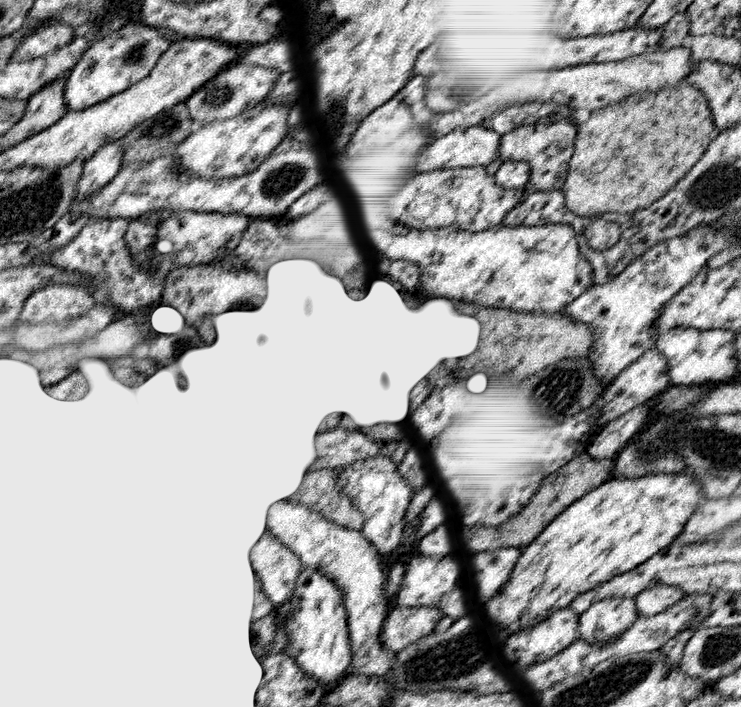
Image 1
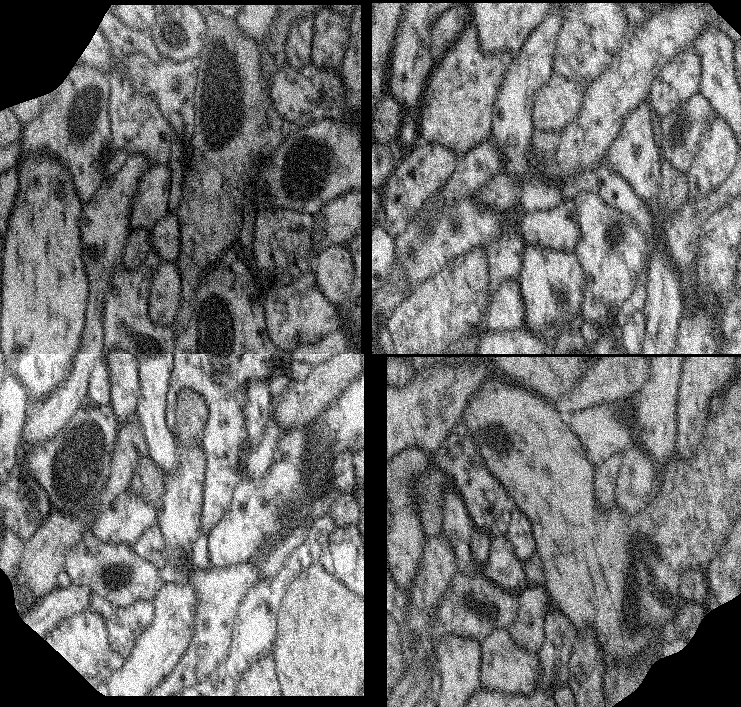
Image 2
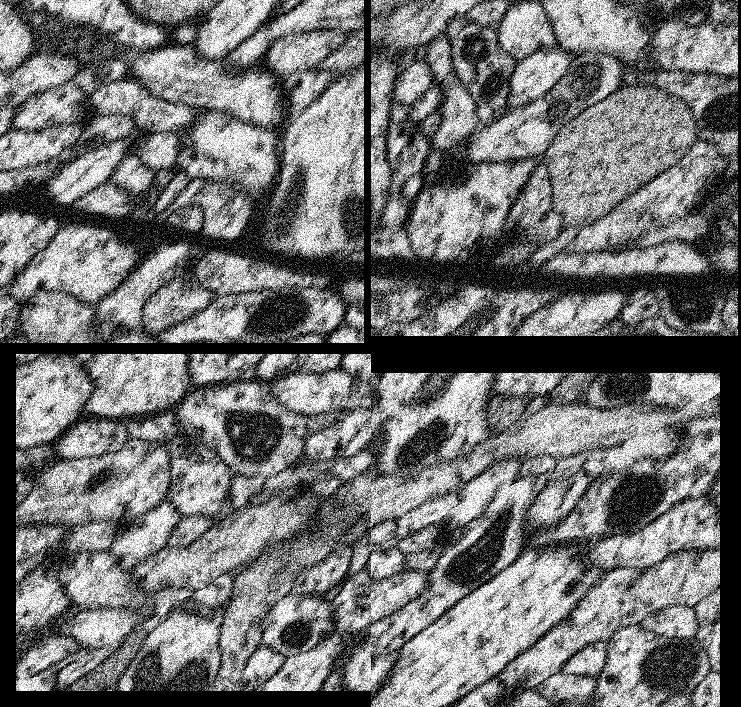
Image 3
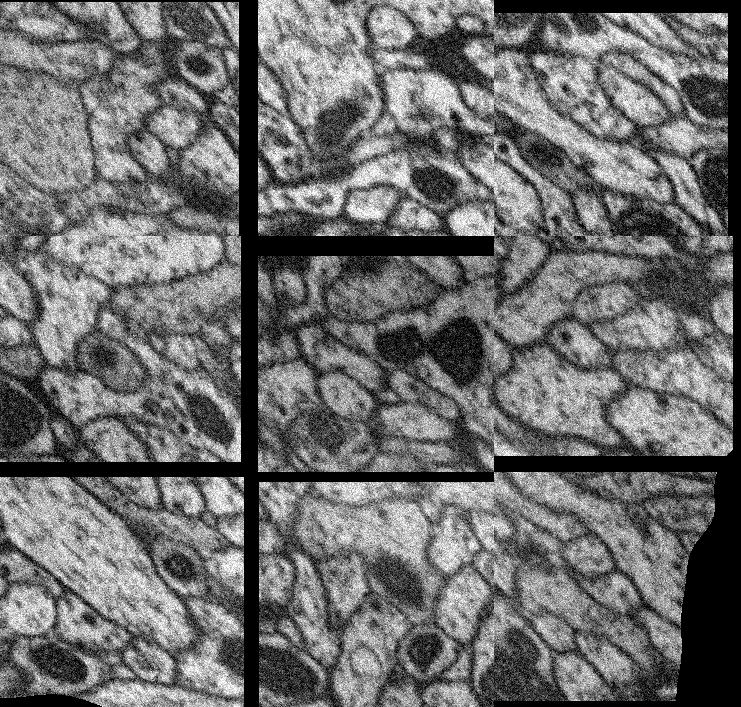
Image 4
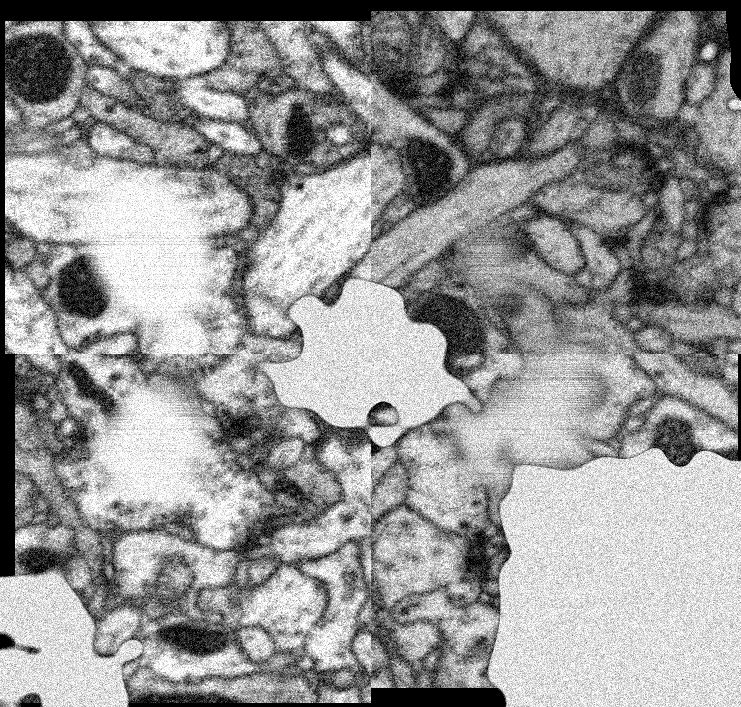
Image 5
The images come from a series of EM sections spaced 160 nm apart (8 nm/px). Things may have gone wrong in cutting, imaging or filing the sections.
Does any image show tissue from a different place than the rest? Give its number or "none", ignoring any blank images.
5

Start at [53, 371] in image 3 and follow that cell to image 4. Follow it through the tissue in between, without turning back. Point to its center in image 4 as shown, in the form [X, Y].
[675, 431]

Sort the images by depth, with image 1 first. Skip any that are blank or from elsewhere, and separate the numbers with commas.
1, 4, 2, 3

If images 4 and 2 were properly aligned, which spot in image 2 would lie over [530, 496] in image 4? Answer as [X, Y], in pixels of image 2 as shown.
[383, 36]

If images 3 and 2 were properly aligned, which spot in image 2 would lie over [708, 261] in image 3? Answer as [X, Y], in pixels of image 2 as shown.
[187, 651]

